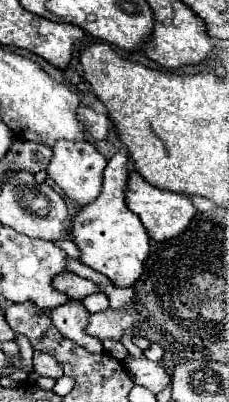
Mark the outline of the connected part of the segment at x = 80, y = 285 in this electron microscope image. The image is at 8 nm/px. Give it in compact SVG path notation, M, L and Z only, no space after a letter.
M62 272L54 280L56 280L54 282L56 290L64 292L68 298L74 298L74 300L82 300L84 296L90 296L90 294L100 290L94 282L90 282L86 278L80 278L80 276L72 274L72 272Z

